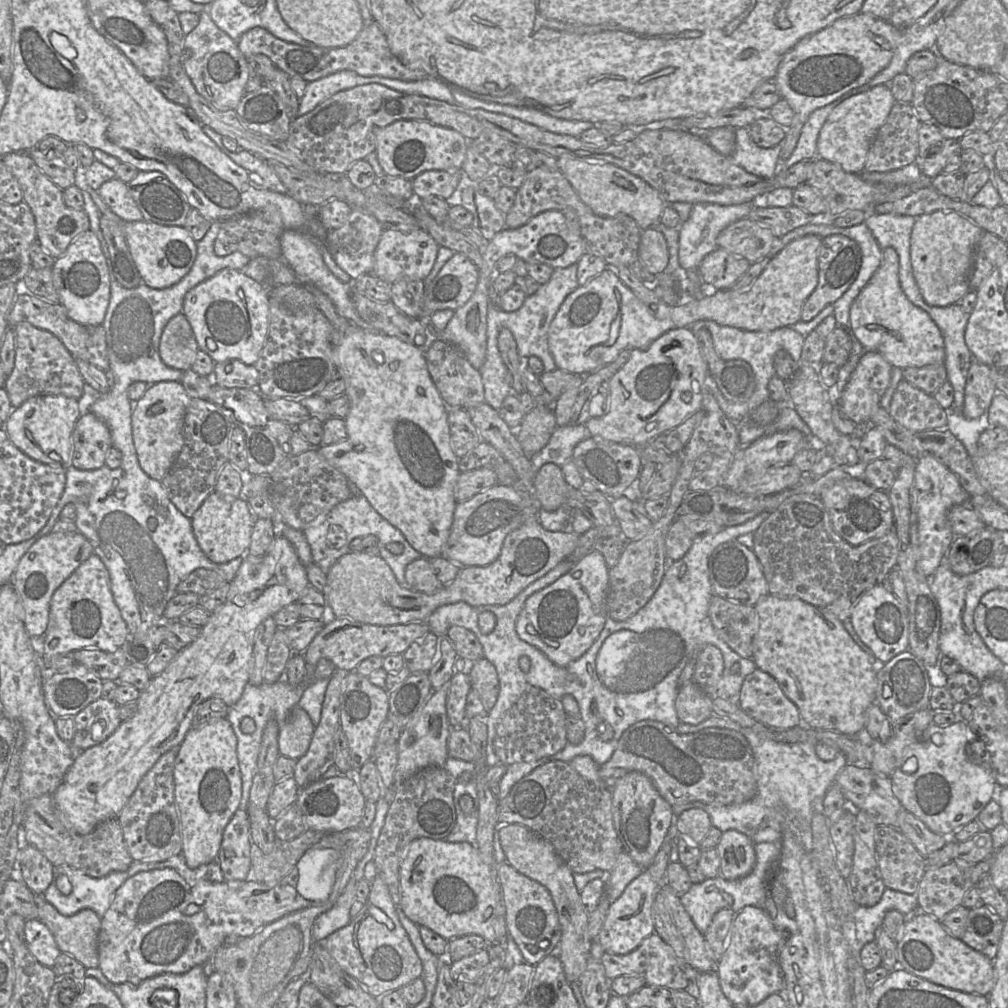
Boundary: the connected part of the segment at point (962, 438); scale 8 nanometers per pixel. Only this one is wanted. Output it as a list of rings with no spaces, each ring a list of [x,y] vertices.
[[[954,410],[948,411],[946,429],[962,443],[970,457],[977,454],[979,436],[989,427],[987,414],[976,419],[967,419],[961,412],[956,412]]]

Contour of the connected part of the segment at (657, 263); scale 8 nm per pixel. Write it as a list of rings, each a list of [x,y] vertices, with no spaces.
[[[654,228],[642,230],[639,244],[639,258],[647,270],[658,275],[669,262],[668,246],[665,236]]]

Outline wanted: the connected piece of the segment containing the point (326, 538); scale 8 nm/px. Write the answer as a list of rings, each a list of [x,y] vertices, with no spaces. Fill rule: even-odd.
[[[364,495],[352,496],[334,506],[322,519],[314,521],[303,531],[304,536],[311,548],[313,562],[316,563],[324,573],[328,573],[333,564],[343,555],[351,552],[350,542],[357,537],[363,538],[367,535],[375,535],[379,540],[379,556],[383,558],[394,573],[399,585],[406,587],[405,569],[409,563],[422,557],[406,540],[400,530],[384,519],[369,503]],[[390,543],[403,545],[401,554],[392,554],[387,546]]]

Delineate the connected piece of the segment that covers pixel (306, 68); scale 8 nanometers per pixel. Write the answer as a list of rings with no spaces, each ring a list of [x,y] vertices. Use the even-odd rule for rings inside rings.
[[[374,20],[363,23],[358,36],[344,47],[302,46],[281,40],[262,27],[254,27],[246,31],[237,41],[237,45],[246,58],[263,54],[290,77],[298,77],[306,82],[340,70],[351,70],[361,76],[381,76],[403,81],[418,81],[427,78],[423,70],[408,68],[391,52],[383,31]]]

